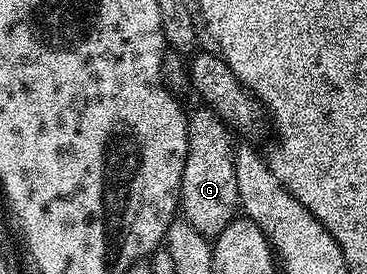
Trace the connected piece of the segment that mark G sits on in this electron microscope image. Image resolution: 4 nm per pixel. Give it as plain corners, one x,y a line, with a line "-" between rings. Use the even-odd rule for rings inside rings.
204,105
198,108
194,115
188,116
187,161
183,165
179,211
192,227
212,241
239,215
233,160
235,139
229,136
231,129
215,112

